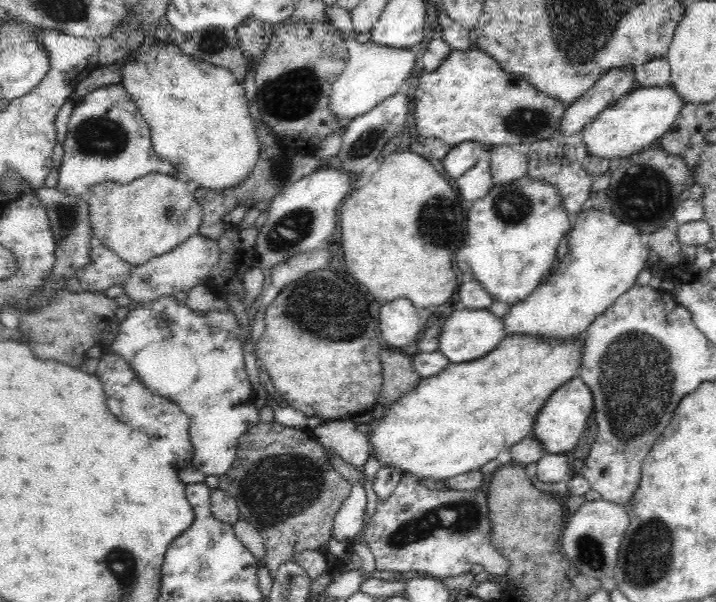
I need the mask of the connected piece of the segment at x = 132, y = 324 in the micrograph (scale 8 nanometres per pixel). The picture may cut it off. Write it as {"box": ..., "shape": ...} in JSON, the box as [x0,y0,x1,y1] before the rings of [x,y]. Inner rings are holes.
{"box":[109,296,259,476],"shape":[[[164,296],[156,301],[133,305],[134,310],[130,310],[126,320],[118,325],[119,334],[110,346],[109,354],[121,354],[149,392],[179,405],[189,418],[189,435],[193,446],[191,465],[205,476],[222,476],[232,468],[240,437],[248,427],[259,422],[258,409],[254,405],[256,394],[250,381],[246,380],[249,376],[244,370],[240,340],[242,328],[236,316],[212,310],[210,314],[198,317],[190,312],[184,301],[176,300],[175,296]],[[208,326],[218,332],[212,334]]]}

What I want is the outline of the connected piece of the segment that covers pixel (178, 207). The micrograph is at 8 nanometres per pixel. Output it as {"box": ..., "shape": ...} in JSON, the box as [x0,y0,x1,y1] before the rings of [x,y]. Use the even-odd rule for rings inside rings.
{"box":[85,172,203,267],"shape":[[[150,172],[128,184],[109,181],[93,185],[85,195],[93,236],[134,267],[163,256],[199,232],[203,215],[191,185],[181,177]]]}

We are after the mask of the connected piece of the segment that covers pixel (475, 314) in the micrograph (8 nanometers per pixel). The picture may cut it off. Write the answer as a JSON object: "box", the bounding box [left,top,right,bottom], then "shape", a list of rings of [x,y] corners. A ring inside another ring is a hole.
{"box":[437,310,506,364],"shape":[[[456,310],[437,336],[438,351],[452,364],[467,363],[492,352],[506,338],[504,322],[488,310]]]}

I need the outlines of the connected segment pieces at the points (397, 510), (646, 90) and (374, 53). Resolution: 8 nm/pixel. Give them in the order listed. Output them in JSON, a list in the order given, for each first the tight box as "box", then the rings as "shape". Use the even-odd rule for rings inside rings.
[{"box":[362,476,509,580],"shape":[[[406,476],[400,479],[386,502],[378,500],[377,510],[364,525],[362,539],[375,558],[376,570],[390,572],[427,572],[430,576],[450,580],[460,574],[483,569],[498,577],[508,572],[509,562],[492,546],[490,541],[488,497],[482,487],[472,490],[430,489],[423,485],[408,484]]]},{"box":[584,83,684,160],"shape":[[[670,83],[640,87],[605,108],[584,128],[586,152],[597,158],[611,160],[638,154],[646,147],[658,143],[658,139],[674,124],[684,99],[676,94]]]},{"box":[328,38,418,118],"shape":[[[346,38],[346,43],[349,58],[340,76],[334,81],[328,106],[332,106],[334,114],[342,118],[354,118],[396,94],[402,88],[402,84],[410,80],[410,76],[414,74],[418,52],[414,48],[401,50],[396,47],[380,46],[380,43],[372,41],[360,43],[355,38]]]}]

